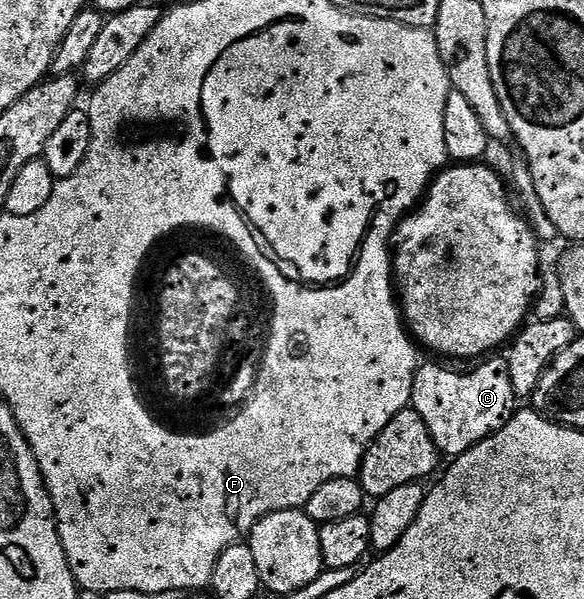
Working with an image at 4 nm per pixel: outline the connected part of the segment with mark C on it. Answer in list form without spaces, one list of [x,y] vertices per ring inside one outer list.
[[[507,360],[487,361],[469,373],[455,373],[440,365],[421,364],[417,368],[410,405],[418,411],[418,415],[422,415],[422,423],[426,423],[430,439],[434,439],[445,458],[461,457],[470,451],[470,447],[506,427],[512,414],[517,412],[518,398],[510,383]]]

